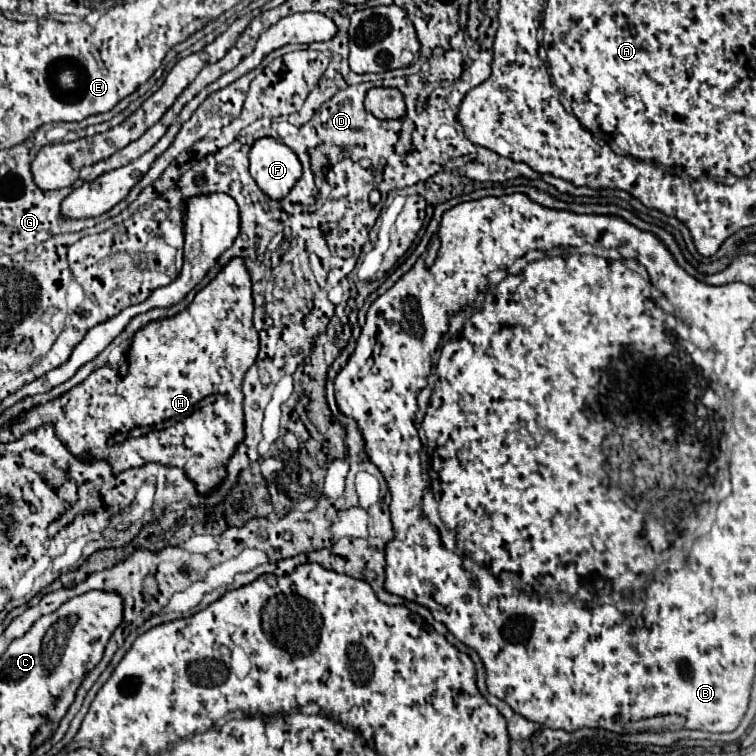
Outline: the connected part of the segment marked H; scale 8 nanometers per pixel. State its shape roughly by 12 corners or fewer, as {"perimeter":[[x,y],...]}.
{"perimeter":[[230,260],[170,320],[32,410],[112,474],[176,466],[198,494],[244,440],[258,356]]}

